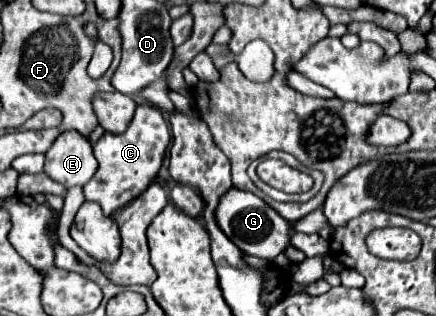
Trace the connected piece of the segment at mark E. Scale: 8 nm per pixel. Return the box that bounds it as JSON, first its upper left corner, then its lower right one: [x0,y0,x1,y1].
[45,133,97,189]

